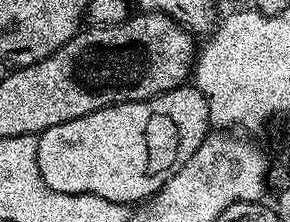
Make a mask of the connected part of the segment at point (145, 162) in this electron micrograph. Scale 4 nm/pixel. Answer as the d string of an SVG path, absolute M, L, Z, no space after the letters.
M181 85L152 99L103 107L86 117L40 132L36 140L38 169L42 173L42 181L58 193L93 195L115 203L140 205L160 192L162 185L166 185L166 181L170 181L170 177L174 177L174 173L178 173L178 169L194 157L198 145L202 145L209 133L206 97L194 85Z

